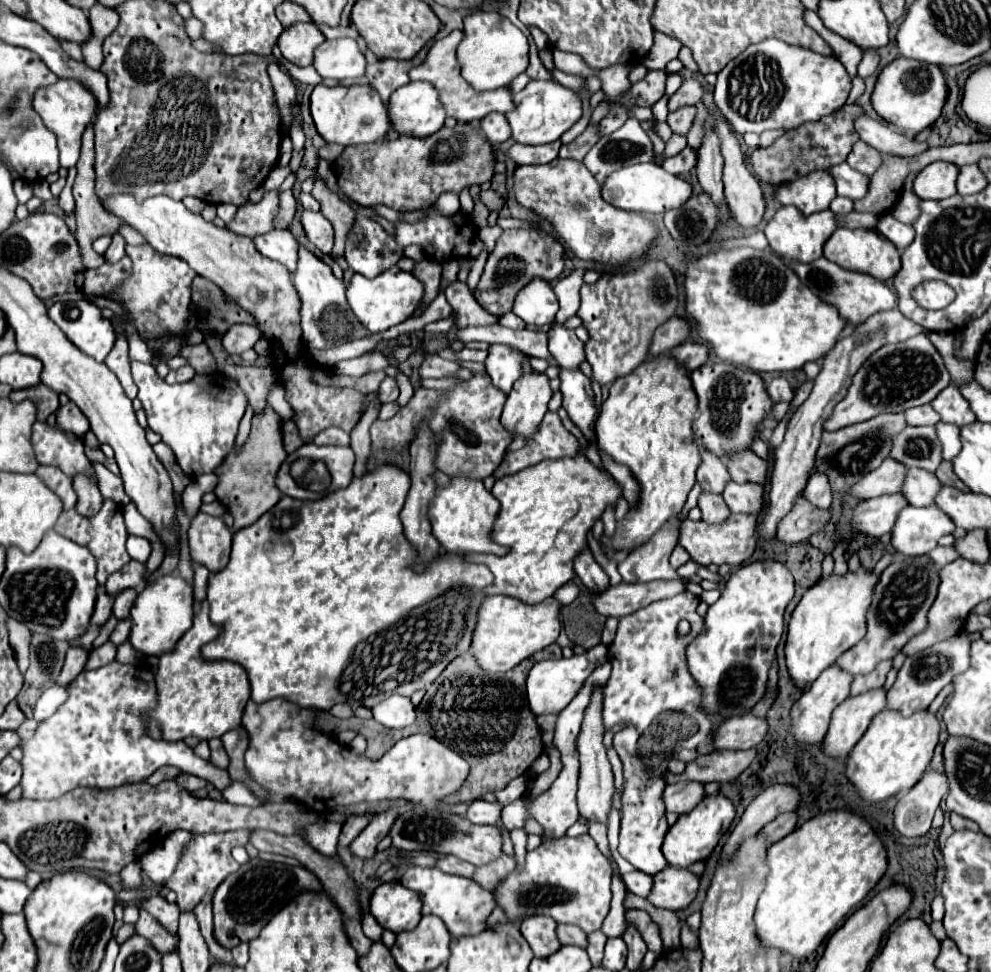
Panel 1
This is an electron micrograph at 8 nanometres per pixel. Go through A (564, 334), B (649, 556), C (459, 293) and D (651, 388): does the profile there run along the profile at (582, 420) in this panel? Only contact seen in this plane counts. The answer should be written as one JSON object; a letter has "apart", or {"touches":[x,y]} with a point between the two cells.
{"A":{"touches":[569,368]},"B":"apart","C":"apart","D":{"touches":[593,428]}}

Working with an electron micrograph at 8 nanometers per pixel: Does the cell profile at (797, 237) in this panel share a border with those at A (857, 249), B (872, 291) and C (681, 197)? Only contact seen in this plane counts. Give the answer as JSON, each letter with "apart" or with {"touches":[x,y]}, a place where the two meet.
{"A":{"touches":[827,241]},"B":{"touches":[805,263]},"C":"apart"}

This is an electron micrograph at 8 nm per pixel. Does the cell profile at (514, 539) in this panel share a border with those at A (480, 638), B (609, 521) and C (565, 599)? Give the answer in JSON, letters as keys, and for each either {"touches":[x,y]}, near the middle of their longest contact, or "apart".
{"A":{"touches":[519,599]},"B":{"touches":[606,507]},"C":{"touches":[561,586]}}

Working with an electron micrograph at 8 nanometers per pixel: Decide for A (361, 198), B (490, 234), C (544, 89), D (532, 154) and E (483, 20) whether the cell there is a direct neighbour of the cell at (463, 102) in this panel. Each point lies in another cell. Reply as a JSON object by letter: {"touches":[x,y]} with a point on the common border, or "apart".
{"A":{"touches":[465,122]},"B":"apart","C":{"touches":[514,105]},"D":"apart","E":{"touches":[464,77]}}

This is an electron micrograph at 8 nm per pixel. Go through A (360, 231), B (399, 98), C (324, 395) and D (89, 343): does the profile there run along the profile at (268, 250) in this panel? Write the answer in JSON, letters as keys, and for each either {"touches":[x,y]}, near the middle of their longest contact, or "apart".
{"A":"apart","B":"apart","C":{"touches":[269,257]},"D":"apart"}

